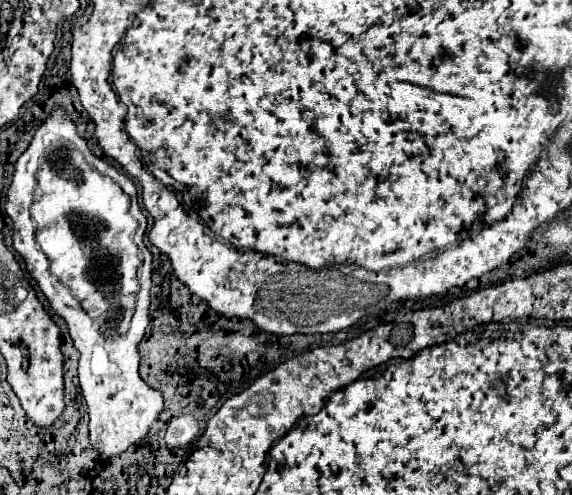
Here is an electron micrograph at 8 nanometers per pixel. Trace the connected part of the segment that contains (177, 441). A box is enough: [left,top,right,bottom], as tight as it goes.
[165,415,199,447]

